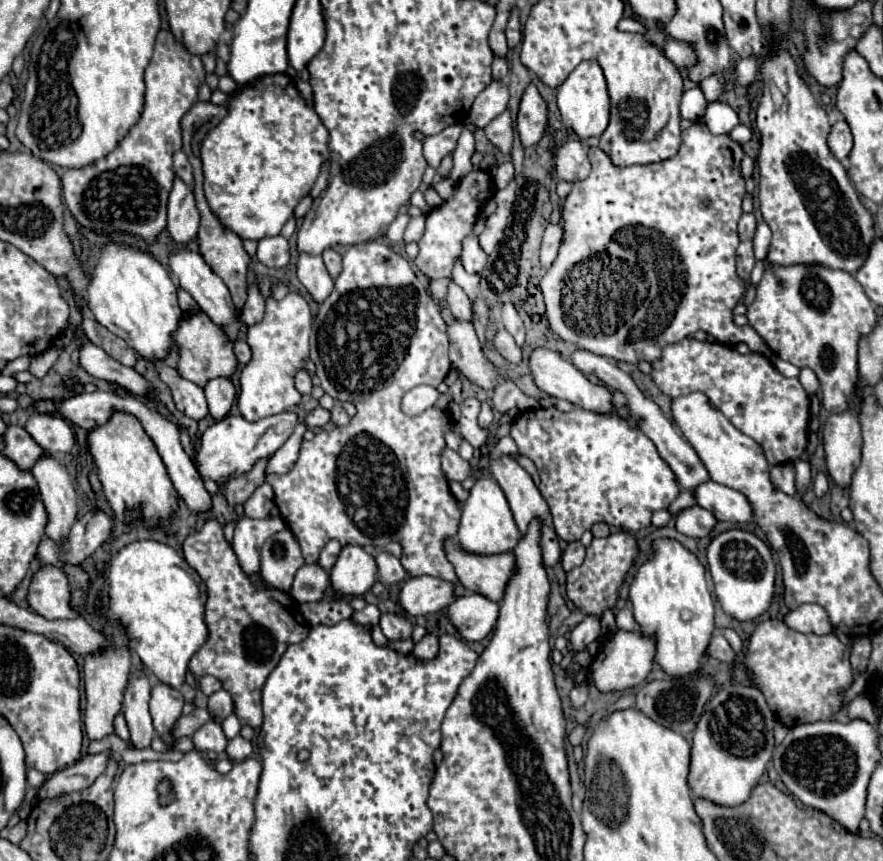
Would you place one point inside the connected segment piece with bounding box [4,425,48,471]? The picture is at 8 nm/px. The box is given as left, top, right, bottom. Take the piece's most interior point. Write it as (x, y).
(20, 447)

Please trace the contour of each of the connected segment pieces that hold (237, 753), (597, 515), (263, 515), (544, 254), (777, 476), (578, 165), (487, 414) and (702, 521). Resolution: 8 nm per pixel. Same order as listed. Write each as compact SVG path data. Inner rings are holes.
M234 737L234 739L228 743L226 753L228 753L230 761L244 761L244 759L252 753L252 747L244 747L244 739L242 739L242 737Z
M554 407L528 409L514 417L510 437L518 445L518 453L534 461L540 473L540 493L548 501L548 507L552 507L550 513L554 519L554 529L566 543L580 541L582 533L598 521L606 521L608 525L624 531L648 527L652 513L666 509L680 493L672 469L660 459L654 443L640 429L616 415L598 415L578 407L568 413L562 413ZM550 459L556 465L556 471L550 471Z
M266 491L254 493L244 503L244 511L250 519L268 519L272 507L274 507L274 497L272 497L272 493L266 493Z
M550 223L544 231L544 239L542 239L542 245L540 245L540 265L544 269L548 269L554 263L560 241L562 241L562 227Z
M780 463L780 465L774 465L770 469L772 473L772 483L784 491L786 495L796 495L798 493L798 487L796 487L796 469L792 463Z
M566 141L556 153L556 175L564 181L578 181L590 173L590 161L580 141Z
M482 403L480 415L478 415L478 423L480 423L480 427L484 427L484 429L492 427L492 423L494 423L494 413L492 413L492 407L490 407L488 403Z
M698 505L682 509L676 515L676 529L688 537L696 537L696 539L706 537L714 525L716 525L714 515L710 515L710 511L702 509Z

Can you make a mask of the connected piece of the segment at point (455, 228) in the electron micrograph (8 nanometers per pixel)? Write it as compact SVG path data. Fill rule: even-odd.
M470 171L464 175L454 191L454 195L434 211L426 215L426 231L424 237L420 239L420 253L414 259L416 267L428 275L430 279L440 279L440 277L452 277L454 263L460 257L460 243L466 235L470 235L476 219L478 219L478 207L490 197L490 187L492 187L492 177L486 171Z

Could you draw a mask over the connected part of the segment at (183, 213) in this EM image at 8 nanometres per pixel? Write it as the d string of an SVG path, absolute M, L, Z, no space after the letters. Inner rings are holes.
M176 177L168 199L168 233L174 243L186 245L198 237L198 227L200 213L196 209L194 193Z

